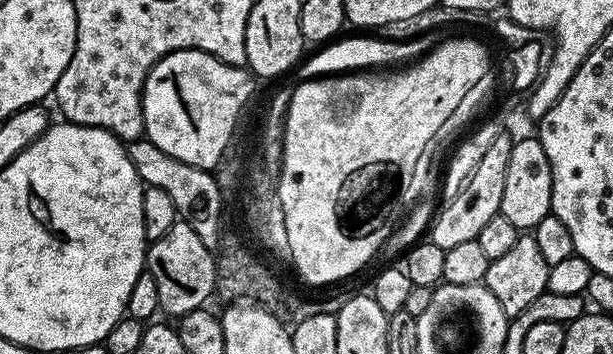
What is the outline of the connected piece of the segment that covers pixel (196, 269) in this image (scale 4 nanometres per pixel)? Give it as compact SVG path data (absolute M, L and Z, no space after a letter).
M176 221L164 237L153 240L146 253L145 270L156 281L156 293L160 296L159 308L163 312L181 317L203 306L209 295L213 296L218 282L216 255L206 248L207 240L185 221Z

